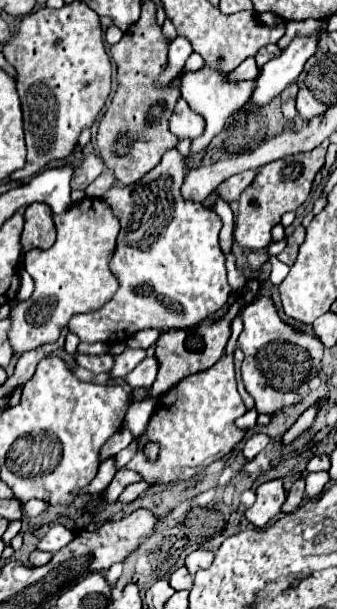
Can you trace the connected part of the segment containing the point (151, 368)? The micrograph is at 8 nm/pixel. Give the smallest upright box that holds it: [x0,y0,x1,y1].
[125,345,157,391]

